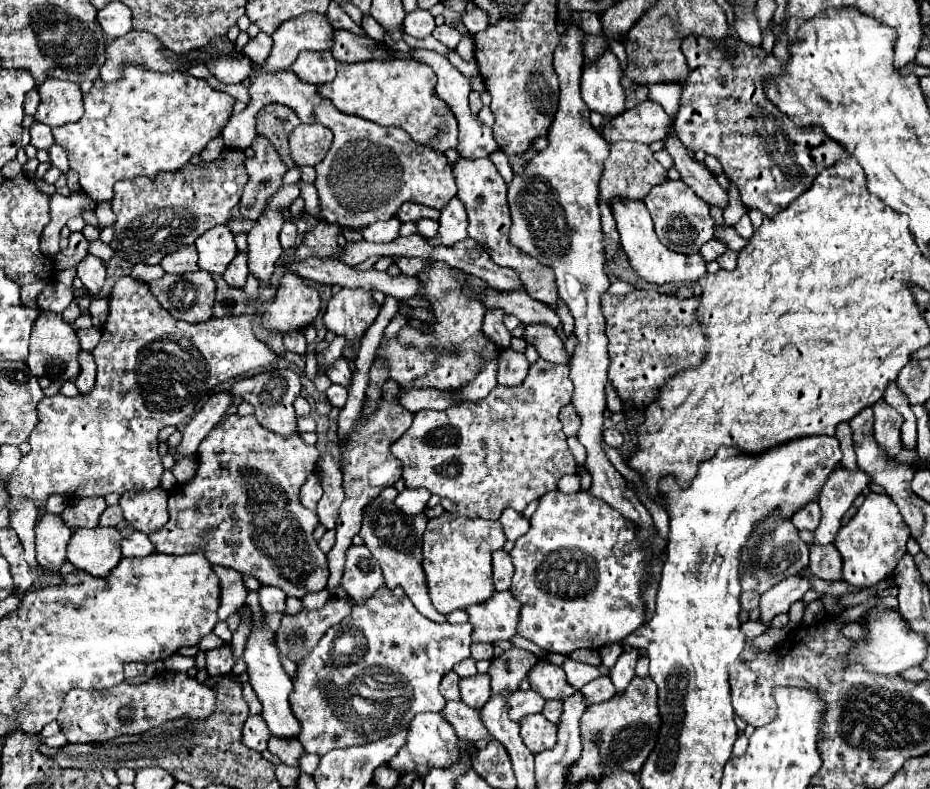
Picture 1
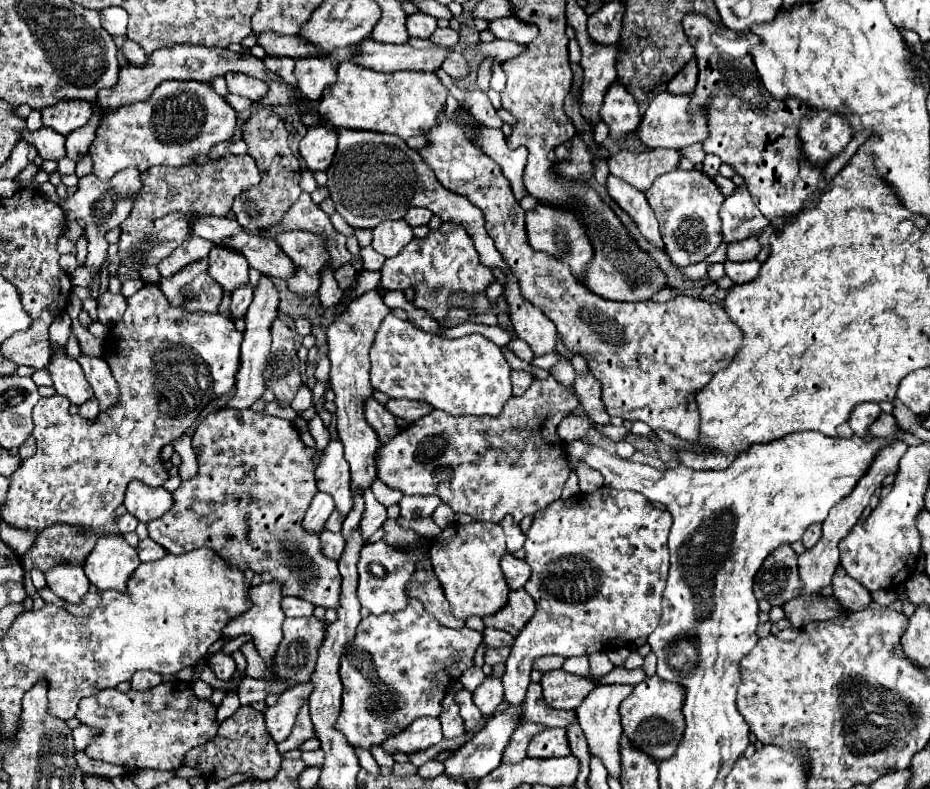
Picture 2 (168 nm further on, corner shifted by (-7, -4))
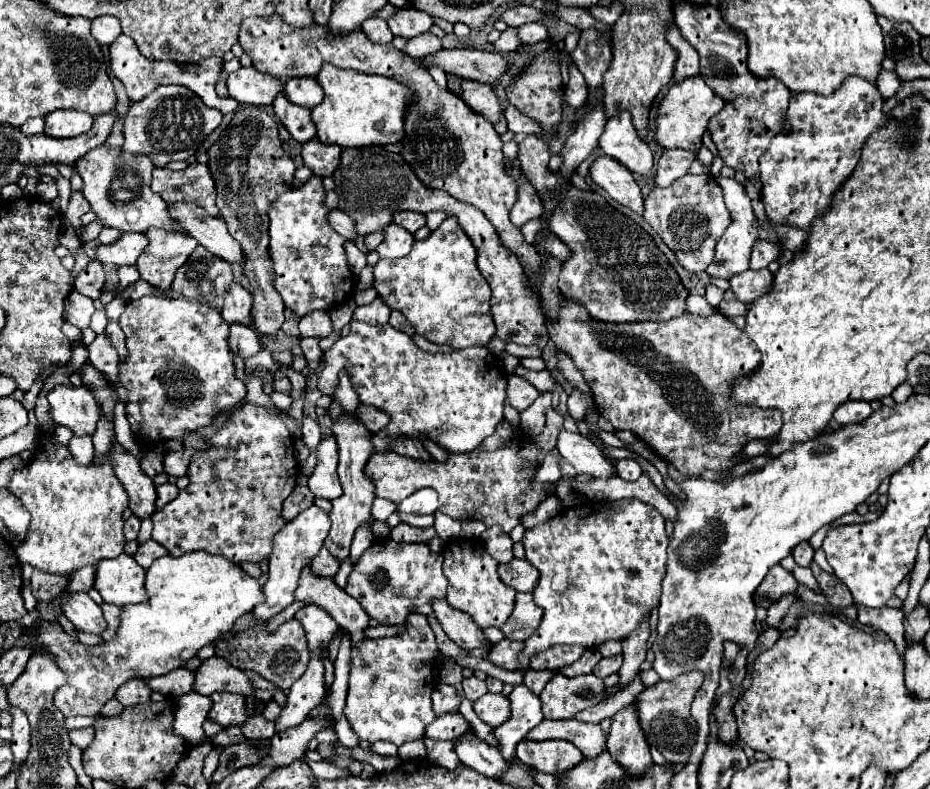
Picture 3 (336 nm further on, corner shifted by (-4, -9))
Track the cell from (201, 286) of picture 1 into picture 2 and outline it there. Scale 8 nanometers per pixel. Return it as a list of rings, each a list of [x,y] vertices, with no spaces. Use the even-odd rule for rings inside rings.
[[[208,259],[184,267],[170,279],[162,279],[160,289],[168,303],[186,311],[216,313],[222,301],[222,287],[208,275]]]

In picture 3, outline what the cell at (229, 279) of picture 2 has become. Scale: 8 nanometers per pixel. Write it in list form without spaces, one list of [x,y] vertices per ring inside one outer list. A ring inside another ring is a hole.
[[[237,282],[231,284],[227,296],[225,296],[225,302],[223,302],[223,308],[221,308],[221,316],[223,320],[231,326],[231,324],[243,324],[243,326],[249,326],[251,324],[251,318],[249,318],[249,310],[251,310],[251,294],[239,286]]]

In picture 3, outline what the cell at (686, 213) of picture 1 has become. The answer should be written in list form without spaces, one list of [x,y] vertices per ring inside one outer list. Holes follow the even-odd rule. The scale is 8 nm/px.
[[[685,174],[667,188],[655,188],[645,200],[645,220],[663,238],[663,242],[675,252],[681,266],[689,272],[703,272],[715,254],[715,244],[729,226],[729,210],[725,208],[721,186],[707,174]]]

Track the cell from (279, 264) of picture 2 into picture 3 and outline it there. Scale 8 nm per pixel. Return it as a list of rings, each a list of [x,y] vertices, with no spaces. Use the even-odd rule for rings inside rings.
[[[181,202],[181,204],[167,204],[167,208],[173,220],[177,220],[181,228],[185,228],[187,236],[193,236],[201,246],[205,246],[207,250],[211,250],[229,264],[237,264],[237,266],[245,264],[241,248],[227,232],[223,218],[209,216],[197,204]]]

